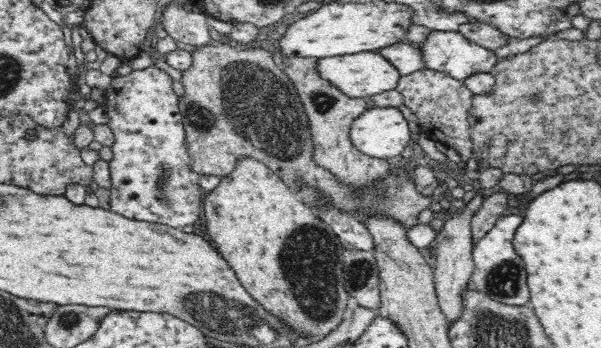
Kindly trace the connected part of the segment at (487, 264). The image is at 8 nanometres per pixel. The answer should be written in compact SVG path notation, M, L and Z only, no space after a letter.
M519 215L502 216L493 229L482 239L477 240L472 247L475 269L471 276L471 286L478 292L486 294L490 299L509 306L526 306L530 302L530 292L527 286L525 264L521 256L513 249L515 231L520 227L522 217Z

